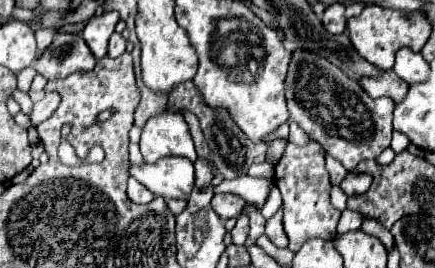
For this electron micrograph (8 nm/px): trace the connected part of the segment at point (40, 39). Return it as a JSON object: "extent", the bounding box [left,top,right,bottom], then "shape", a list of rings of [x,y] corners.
{"extent":[35,27,58,55],"shape":[[[48,27],[48,29],[38,29],[38,31],[35,32],[38,55],[41,55],[44,52],[44,47],[46,47],[46,45],[50,45],[50,43],[52,43],[54,33],[58,33],[58,29],[56,29],[56,27]]]}

